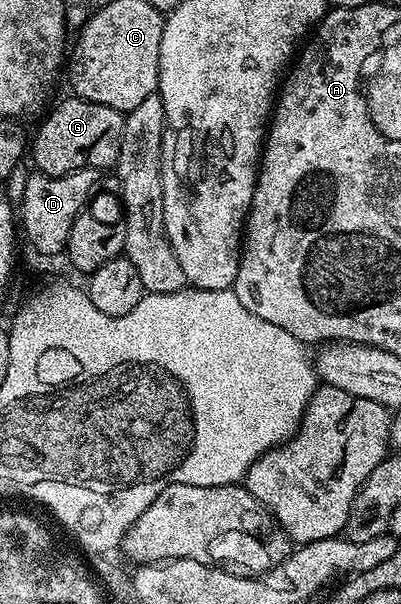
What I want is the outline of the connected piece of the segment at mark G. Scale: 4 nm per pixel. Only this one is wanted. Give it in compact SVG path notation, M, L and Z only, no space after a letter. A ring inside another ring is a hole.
M67 95L53 109L42 118L44 121L40 123L39 130L35 137L33 133L29 141L29 157L38 172L50 177L64 177L82 169L110 170L117 163L123 138L124 114L113 107L105 107L74 95Z

